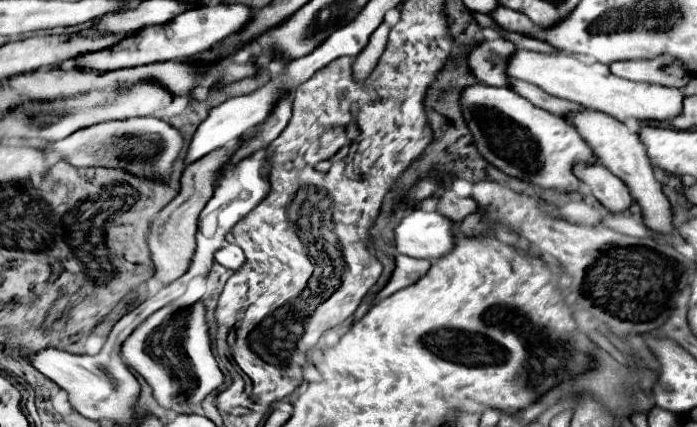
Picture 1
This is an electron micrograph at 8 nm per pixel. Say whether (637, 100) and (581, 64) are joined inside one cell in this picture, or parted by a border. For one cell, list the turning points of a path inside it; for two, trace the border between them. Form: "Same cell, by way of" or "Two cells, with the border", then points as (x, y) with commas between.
Same cell, by way of (602, 99)

